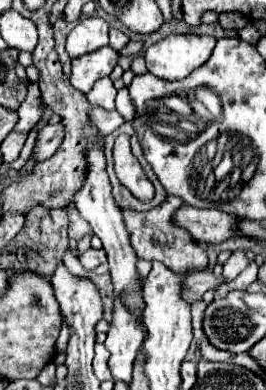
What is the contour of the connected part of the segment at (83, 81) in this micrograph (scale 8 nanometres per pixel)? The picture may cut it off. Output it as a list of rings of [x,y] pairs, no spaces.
[[[103,47],[97,53],[89,53],[75,59],[69,81],[77,91],[86,95],[95,85],[95,81],[107,77],[115,65],[117,65],[117,51],[113,51],[111,47]]]

